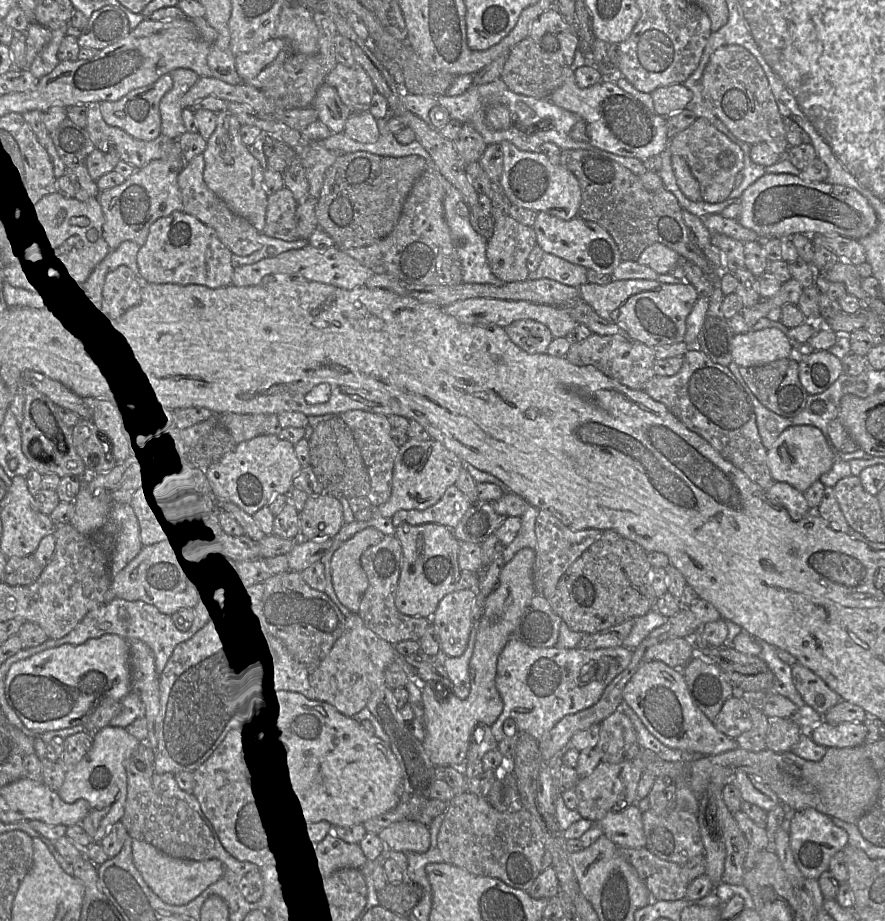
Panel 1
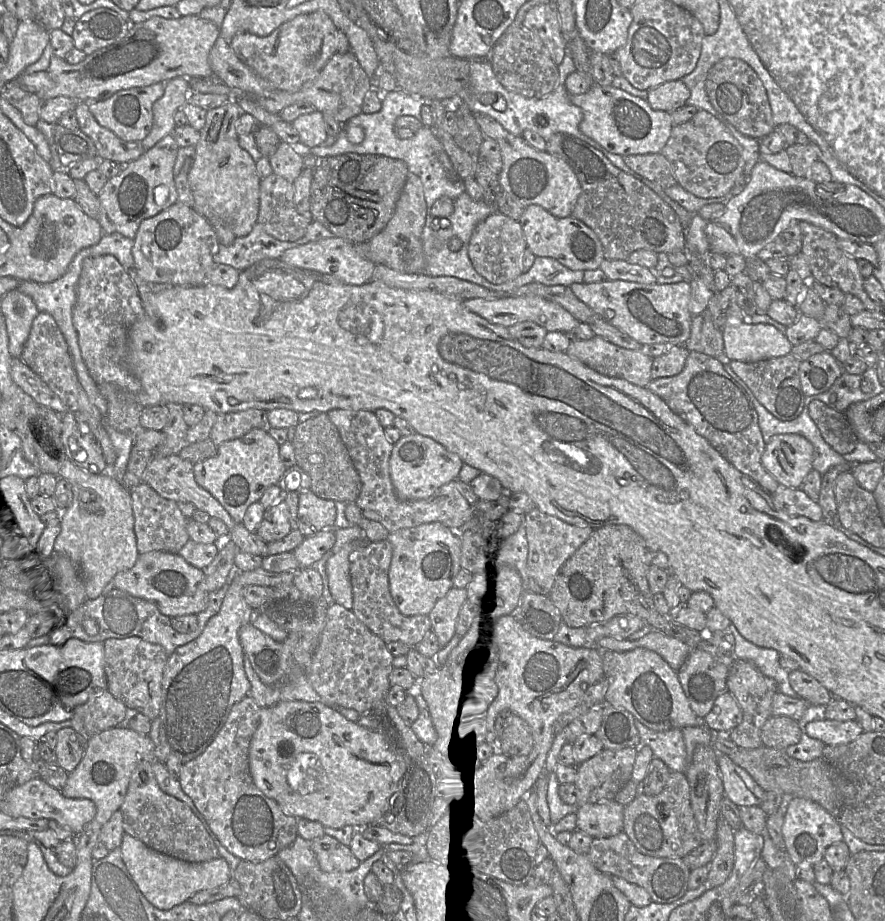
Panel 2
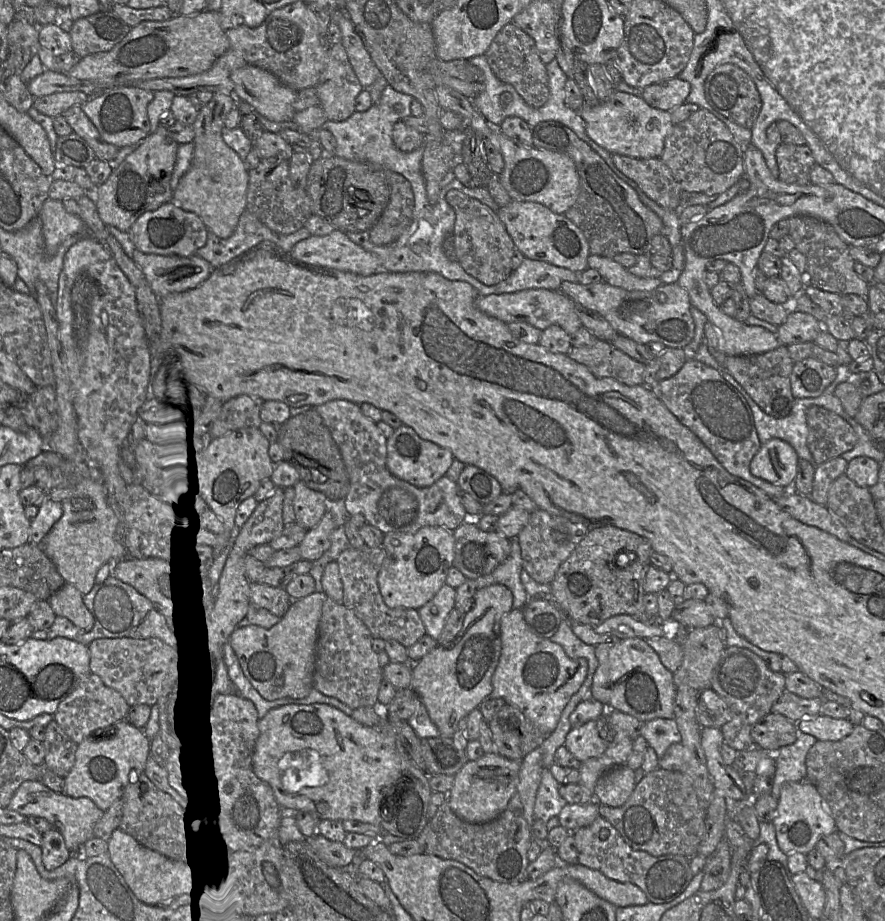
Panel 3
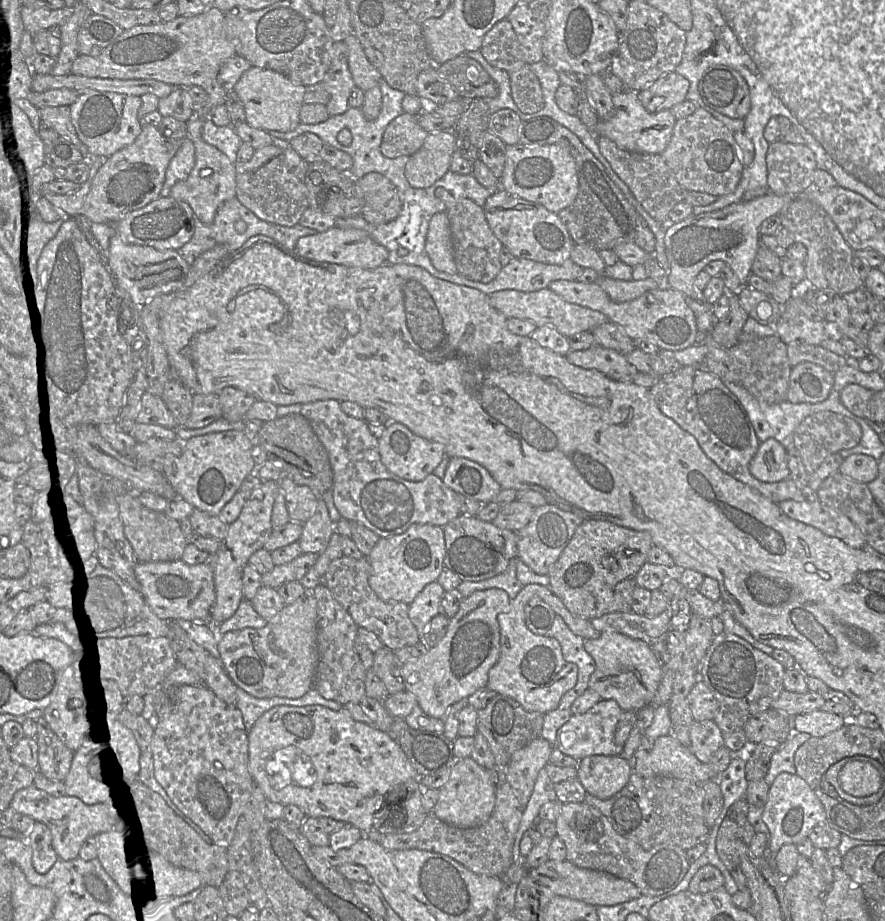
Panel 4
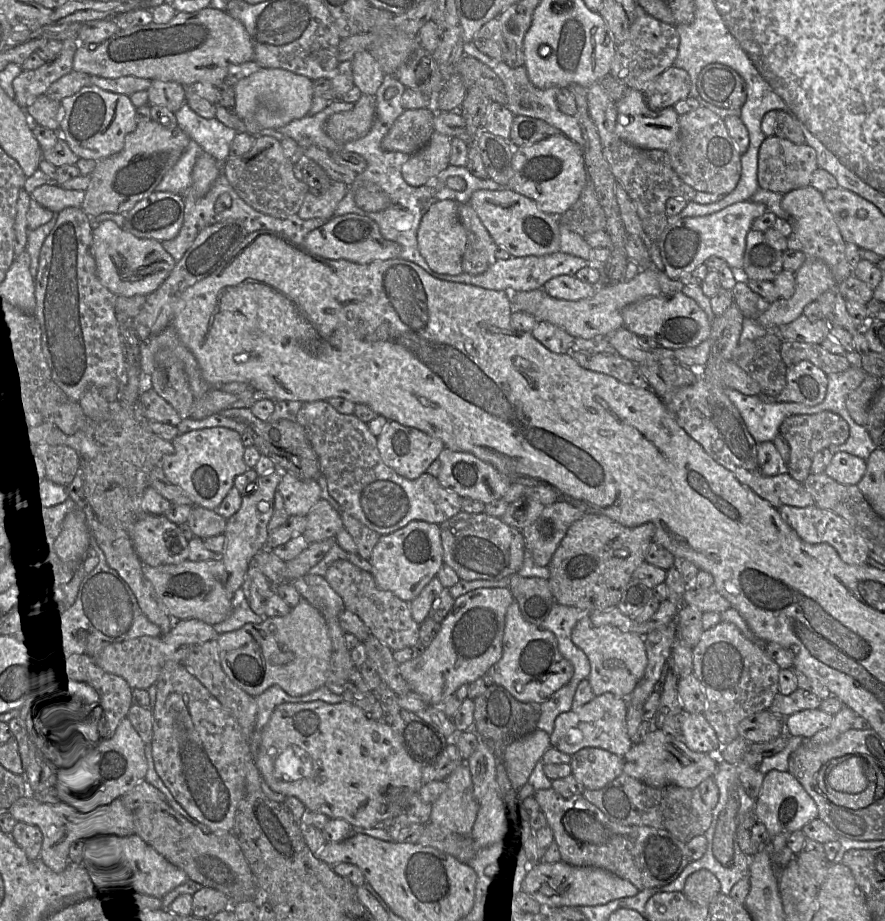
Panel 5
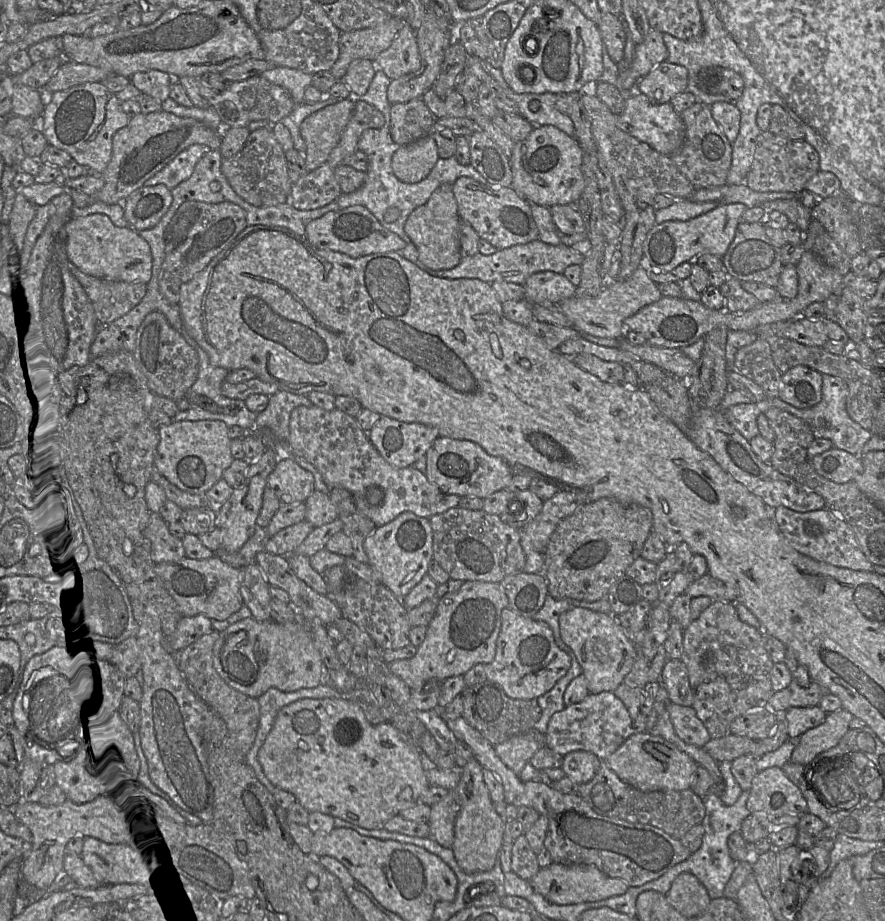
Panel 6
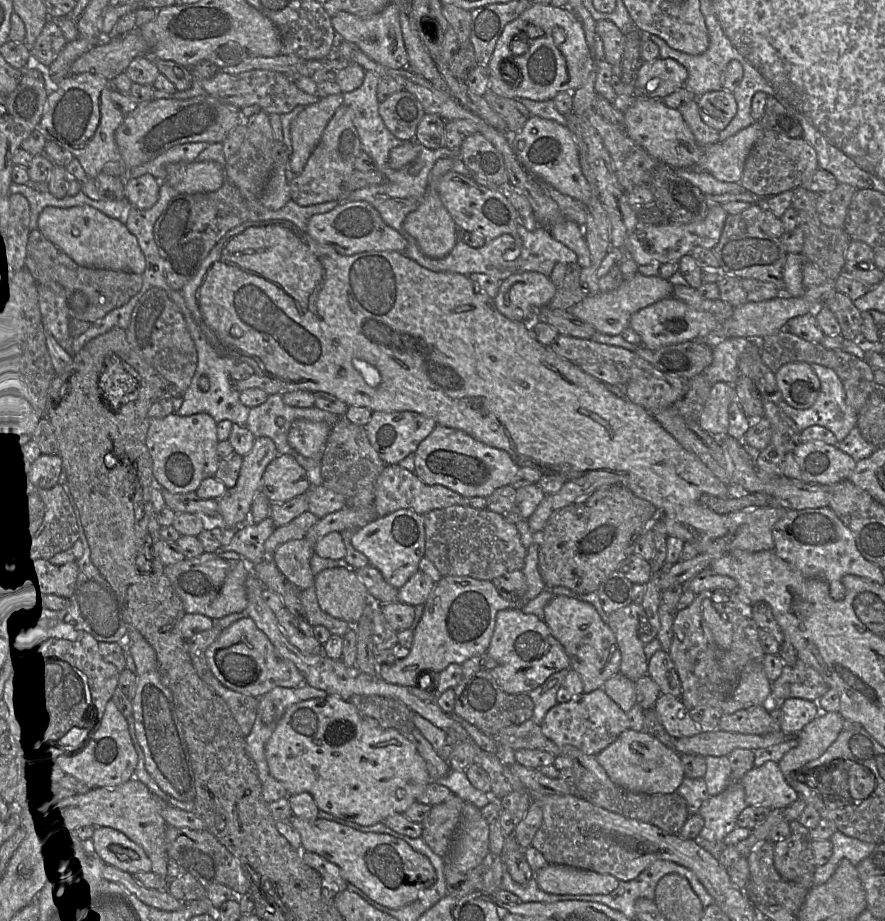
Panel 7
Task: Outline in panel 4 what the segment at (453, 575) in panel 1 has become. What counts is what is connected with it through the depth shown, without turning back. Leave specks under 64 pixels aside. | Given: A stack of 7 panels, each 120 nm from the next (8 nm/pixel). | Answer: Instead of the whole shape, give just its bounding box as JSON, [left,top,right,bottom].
[366,524,444,605]

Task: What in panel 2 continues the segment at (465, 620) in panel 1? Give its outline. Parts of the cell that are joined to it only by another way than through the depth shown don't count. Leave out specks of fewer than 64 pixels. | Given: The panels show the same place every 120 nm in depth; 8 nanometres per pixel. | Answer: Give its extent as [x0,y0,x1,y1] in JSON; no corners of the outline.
[429,587,466,648]

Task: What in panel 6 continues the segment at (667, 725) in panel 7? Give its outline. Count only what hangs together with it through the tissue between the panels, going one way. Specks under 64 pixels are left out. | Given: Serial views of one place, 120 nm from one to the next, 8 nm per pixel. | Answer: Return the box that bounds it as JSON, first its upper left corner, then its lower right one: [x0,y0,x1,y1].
[668,703,711,748]

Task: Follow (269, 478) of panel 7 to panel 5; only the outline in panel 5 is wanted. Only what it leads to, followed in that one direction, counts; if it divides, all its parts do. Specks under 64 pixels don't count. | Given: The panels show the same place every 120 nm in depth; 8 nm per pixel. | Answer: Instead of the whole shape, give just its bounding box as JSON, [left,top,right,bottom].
[277,471,321,516]

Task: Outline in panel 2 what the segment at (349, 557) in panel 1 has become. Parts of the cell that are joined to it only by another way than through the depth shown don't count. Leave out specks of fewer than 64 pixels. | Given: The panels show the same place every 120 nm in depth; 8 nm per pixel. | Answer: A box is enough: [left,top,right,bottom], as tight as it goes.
[326,540,371,610]

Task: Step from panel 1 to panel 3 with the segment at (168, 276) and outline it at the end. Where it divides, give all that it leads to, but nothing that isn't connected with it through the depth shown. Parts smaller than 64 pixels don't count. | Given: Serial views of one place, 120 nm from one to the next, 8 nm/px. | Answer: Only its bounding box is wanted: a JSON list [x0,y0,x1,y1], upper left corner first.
[127,202,208,257]

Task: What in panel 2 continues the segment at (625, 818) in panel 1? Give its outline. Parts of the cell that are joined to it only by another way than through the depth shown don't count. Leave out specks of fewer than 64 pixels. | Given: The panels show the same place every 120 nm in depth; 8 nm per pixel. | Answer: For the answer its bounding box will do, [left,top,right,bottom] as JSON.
[576,800,624,838]

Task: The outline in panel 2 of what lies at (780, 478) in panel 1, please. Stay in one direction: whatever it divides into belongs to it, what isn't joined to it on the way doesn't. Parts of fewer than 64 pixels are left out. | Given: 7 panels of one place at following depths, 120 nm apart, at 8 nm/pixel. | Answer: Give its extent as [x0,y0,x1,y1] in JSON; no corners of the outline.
[762,434,814,488]

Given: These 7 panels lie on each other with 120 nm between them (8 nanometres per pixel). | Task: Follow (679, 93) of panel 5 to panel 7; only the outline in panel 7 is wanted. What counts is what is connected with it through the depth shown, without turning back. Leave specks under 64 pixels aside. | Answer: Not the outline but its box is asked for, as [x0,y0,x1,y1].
[635,58,687,100]

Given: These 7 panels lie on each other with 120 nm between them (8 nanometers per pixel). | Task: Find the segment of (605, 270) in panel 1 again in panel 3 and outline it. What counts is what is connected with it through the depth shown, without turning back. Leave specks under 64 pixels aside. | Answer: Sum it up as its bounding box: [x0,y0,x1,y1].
[497,199,591,272]

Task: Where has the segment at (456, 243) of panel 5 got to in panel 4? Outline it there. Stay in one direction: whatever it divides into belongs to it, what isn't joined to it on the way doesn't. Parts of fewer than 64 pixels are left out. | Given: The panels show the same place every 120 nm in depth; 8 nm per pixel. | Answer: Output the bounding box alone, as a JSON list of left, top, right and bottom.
[425,212,456,274]

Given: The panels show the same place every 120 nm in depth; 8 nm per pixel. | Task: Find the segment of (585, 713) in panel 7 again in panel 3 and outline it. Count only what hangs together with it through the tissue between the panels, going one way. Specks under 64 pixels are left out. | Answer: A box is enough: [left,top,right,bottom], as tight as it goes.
[564,720,609,762]

